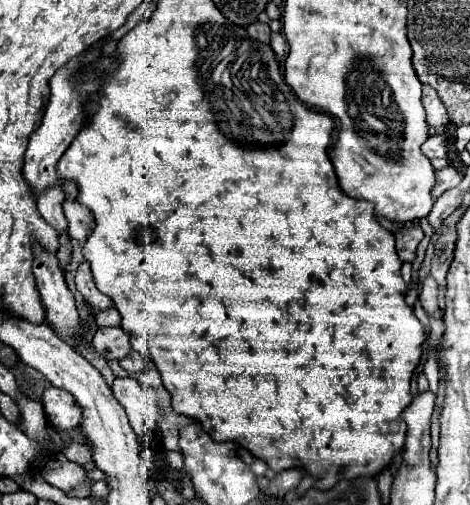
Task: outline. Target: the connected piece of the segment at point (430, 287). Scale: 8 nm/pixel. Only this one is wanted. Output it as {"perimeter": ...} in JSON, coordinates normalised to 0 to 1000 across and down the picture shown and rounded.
{"perimeter":[[[917,545],[904,549],[900,568],[896,568],[896,580],[891,580],[891,596],[900,600],[909,624],[921,624],[921,628],[930,628],[930,632],[943,636],[938,616],[934,616],[934,608],[930,608],[930,572],[934,572],[934,568],[930,568],[926,552],[921,552]]]}

